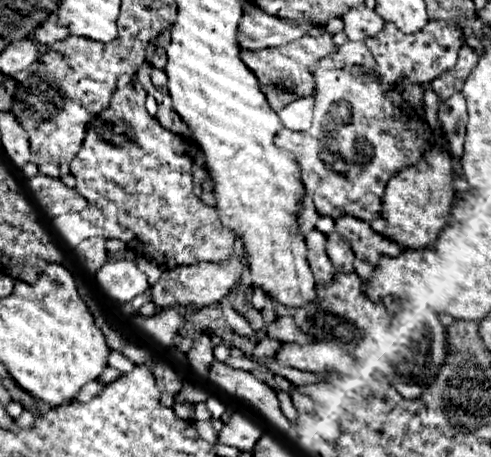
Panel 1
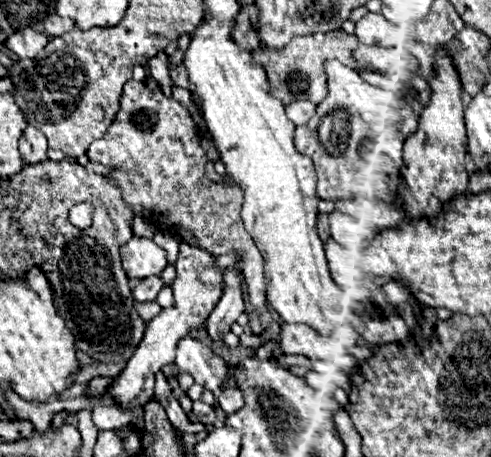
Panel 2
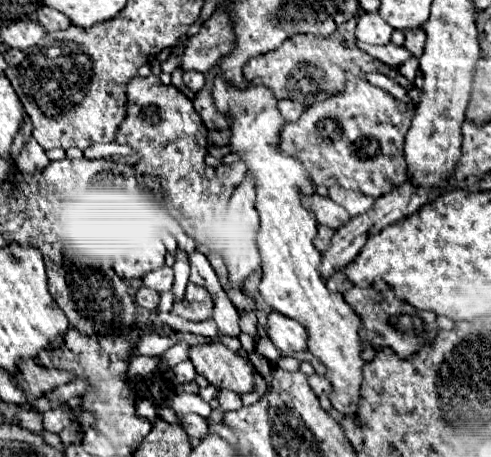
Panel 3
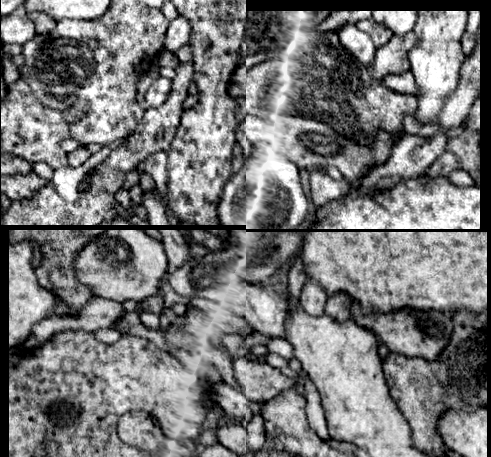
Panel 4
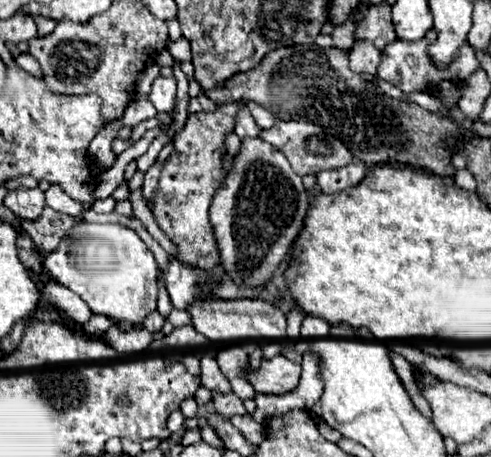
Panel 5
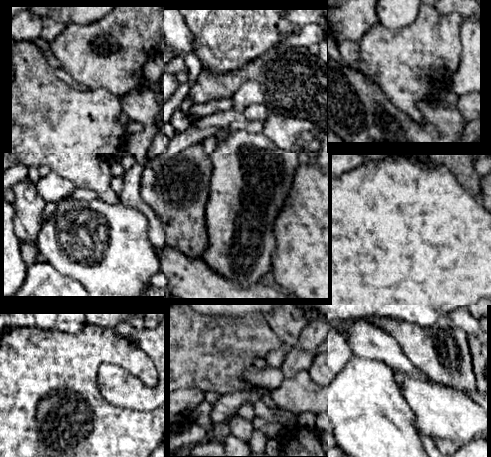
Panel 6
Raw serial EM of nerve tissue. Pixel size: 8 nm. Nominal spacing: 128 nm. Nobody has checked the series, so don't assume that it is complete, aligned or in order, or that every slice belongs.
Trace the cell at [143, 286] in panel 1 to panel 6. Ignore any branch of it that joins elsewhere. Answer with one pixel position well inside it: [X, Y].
[106, 247]

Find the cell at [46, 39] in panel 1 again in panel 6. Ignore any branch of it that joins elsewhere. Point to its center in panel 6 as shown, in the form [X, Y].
[51, 30]

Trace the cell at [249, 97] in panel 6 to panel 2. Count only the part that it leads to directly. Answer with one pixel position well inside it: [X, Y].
[231, 305]

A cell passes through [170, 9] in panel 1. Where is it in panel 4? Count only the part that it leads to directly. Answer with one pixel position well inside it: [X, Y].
[100, 61]

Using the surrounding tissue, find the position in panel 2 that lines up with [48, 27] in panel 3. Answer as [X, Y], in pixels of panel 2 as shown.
[47, 32]

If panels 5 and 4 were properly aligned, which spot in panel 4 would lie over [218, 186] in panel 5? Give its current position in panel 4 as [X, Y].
[215, 180]

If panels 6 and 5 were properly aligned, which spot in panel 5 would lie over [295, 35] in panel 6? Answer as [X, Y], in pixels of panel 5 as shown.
[296, 35]

